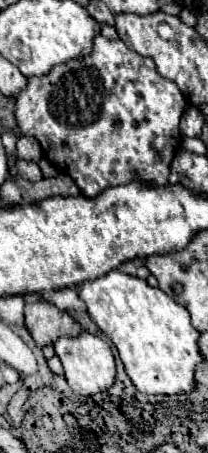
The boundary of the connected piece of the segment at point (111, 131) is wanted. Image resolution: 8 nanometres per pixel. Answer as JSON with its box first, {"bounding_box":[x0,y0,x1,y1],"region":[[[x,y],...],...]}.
{"bounding_box":[16,35,188,199],"region":[[[98,35],[94,39],[94,49],[92,49],[90,55],[86,55],[82,59],[76,59],[76,61],[68,61],[64,65],[56,65],[44,77],[30,77],[28,79],[26,89],[22,89],[16,95],[16,121],[18,121],[18,127],[20,127],[22,135],[34,137],[40,143],[40,147],[44,151],[44,157],[50,163],[54,163],[56,169],[60,169],[62,173],[70,175],[74,179],[74,183],[78,185],[78,189],[82,191],[82,195],[94,199],[94,197],[98,197],[108,187],[116,187],[116,185],[132,183],[132,181],[140,181],[140,183],[154,181],[156,185],[164,187],[168,183],[170,163],[172,163],[172,159],[174,159],[174,155],[176,155],[176,151],[180,147],[180,129],[178,129],[178,123],[180,123],[180,117],[182,117],[182,113],[184,113],[186,107],[188,107],[188,101],[182,95],[182,91],[178,91],[178,85],[176,83],[170,83],[170,79],[162,79],[156,73],[156,65],[154,65],[154,61],[150,57],[142,57],[136,51],[128,49],[120,39],[118,41],[108,41],[106,37]]]}

